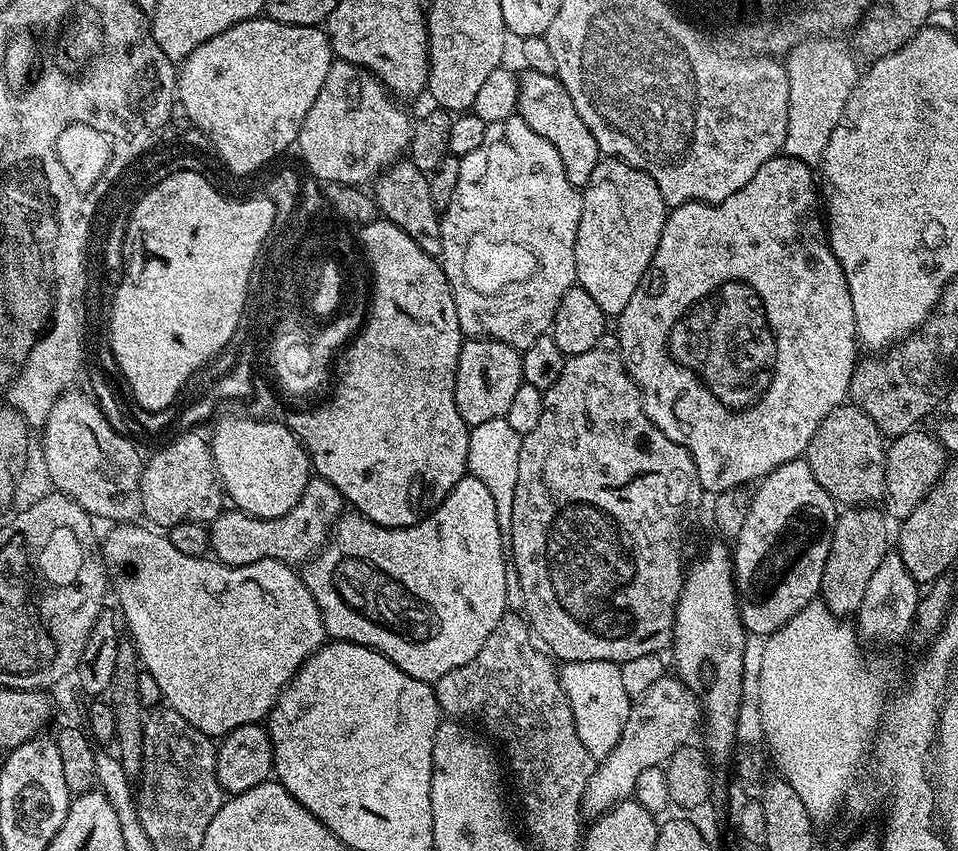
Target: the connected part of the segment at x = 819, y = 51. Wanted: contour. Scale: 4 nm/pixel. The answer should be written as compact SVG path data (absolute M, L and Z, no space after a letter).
M804 44L804 48L796 48L796 56L786 56L790 106L783 155L798 158L809 166L819 165L821 158L824 157L826 142L830 142L830 134L834 134L834 126L838 126L842 110L846 110L846 102L861 78L862 68L856 65L856 61L857 57L844 44L838 48L836 44Z

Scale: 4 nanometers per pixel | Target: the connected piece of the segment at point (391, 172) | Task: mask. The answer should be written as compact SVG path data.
M401 158L397 160L395 164L389 166L389 168L385 168L384 171L375 178L374 195L376 198L376 207L379 215L383 217L383 219L388 220L402 230L406 230L406 234L410 234L410 238L414 238L414 242L418 242L418 246L422 246L422 250L426 250L426 254L438 258L442 254L442 230L440 229L440 216L431 198L431 186L429 181L429 177L425 172L418 170L418 166L414 166L411 160Z

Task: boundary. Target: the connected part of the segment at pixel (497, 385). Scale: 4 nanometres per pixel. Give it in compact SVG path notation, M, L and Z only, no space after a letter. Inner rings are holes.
M468 338L461 343L454 402L465 424L471 426L478 422L490 422L490 418L507 417L510 402L518 386L524 383L520 357L521 353L506 342Z

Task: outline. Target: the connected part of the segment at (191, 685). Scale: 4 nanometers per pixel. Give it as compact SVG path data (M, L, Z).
M136 522L117 523L113 527L116 529L104 540L102 559L110 577L111 591L114 596L116 592L116 600L120 603L119 615L122 617L123 623L128 623L128 628L132 631L130 639L136 644L139 663L142 665L143 671L150 673L154 682L158 682L158 690L167 707L182 714L182 718L186 718L186 722L190 722L190 726L202 730L210 737L223 738L238 726L261 723L276 705L276 700L282 694L282 690L296 677L298 669L326 642L322 614L318 610L310 590L306 590L303 575L293 565L283 564L281 560L259 560L246 566L230 566L220 563L215 558L203 556L190 558L186 554L178 554L178 550L174 550L174 546L168 541L167 535L161 534L151 527L148 527L149 529L139 528L138 525L139 523Z

